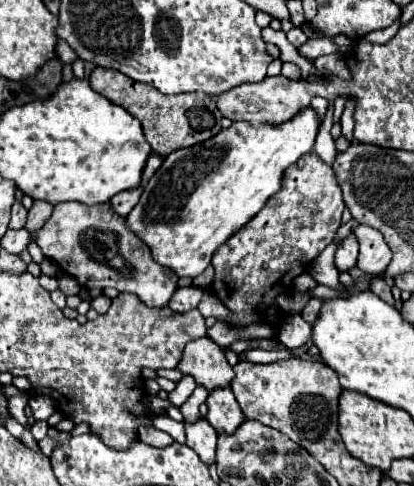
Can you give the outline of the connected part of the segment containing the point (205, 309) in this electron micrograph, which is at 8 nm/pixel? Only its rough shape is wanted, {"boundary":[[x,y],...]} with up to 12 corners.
{"boundary":[[205,294],[199,302],[203,316],[227,318],[231,312],[213,296]]}

